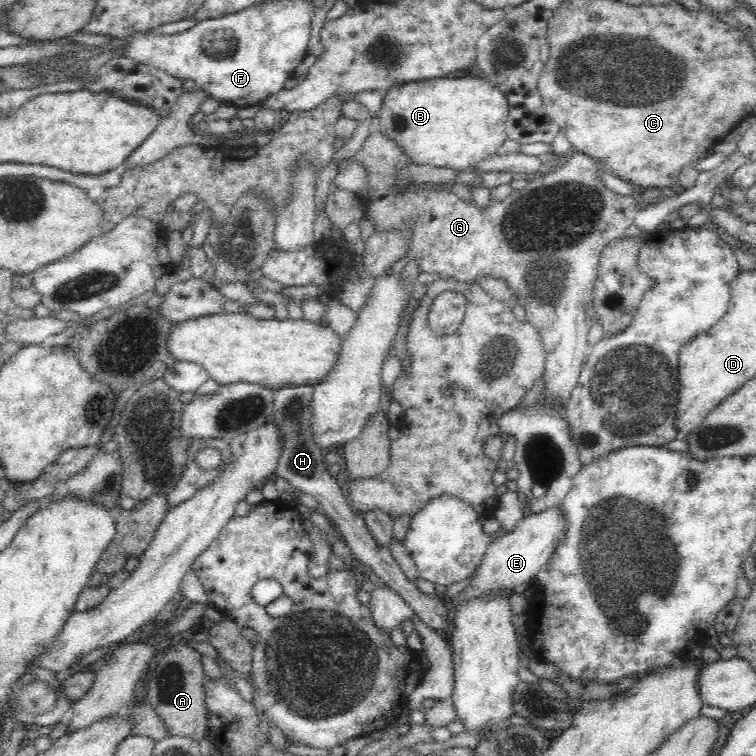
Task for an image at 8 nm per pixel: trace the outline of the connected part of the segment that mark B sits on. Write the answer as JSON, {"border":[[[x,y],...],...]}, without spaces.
{"border":[[[480,76],[418,79],[394,85],[384,93],[376,127],[386,138],[401,146],[409,163],[452,168],[461,172],[472,170],[480,161],[501,152],[502,144],[507,139],[505,122],[508,113],[509,102],[505,94]]]}

